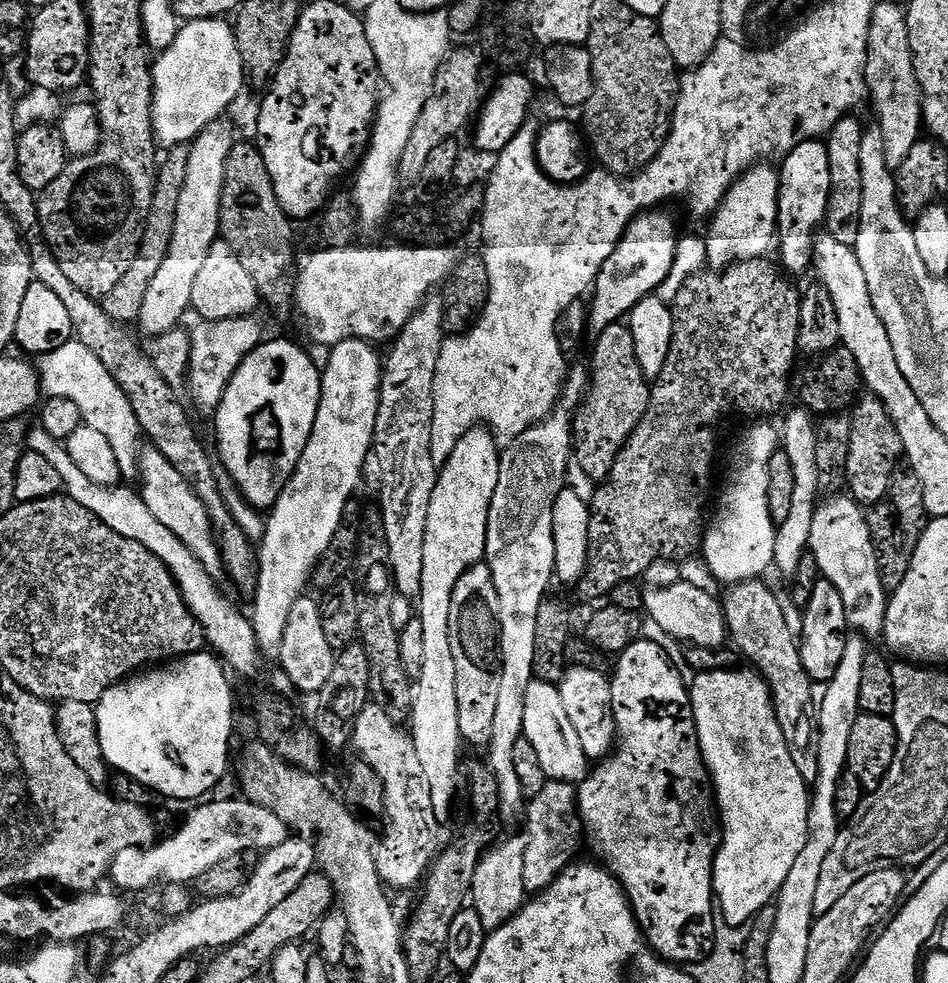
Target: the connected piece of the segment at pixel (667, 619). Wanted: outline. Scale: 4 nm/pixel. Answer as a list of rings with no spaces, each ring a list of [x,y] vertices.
[[[683,582],[665,588],[648,588],[644,594],[644,612],[666,635],[685,640],[685,645],[723,649],[729,639],[728,621],[724,618],[721,601],[712,595],[709,589]]]

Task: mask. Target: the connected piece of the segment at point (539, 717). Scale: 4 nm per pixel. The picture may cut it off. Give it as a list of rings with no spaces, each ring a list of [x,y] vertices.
[[[533,679],[526,689],[526,711],[524,711],[523,739],[534,746],[538,753],[538,766],[542,766],[548,780],[562,780],[565,784],[575,785],[584,779],[590,771],[590,761],[582,742],[578,738],[570,717],[566,715],[566,706],[562,706],[562,694],[556,684]]]

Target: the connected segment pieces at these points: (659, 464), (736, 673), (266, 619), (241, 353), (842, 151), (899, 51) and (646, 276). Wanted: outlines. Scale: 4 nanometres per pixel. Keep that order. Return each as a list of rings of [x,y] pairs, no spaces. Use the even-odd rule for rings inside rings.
[[[761,258],[759,260],[742,260],[739,264],[732,265],[731,268],[718,273],[711,270],[703,270],[697,273],[696,276],[690,277],[690,279],[685,283],[680,290],[678,290],[677,298],[670,304],[672,309],[672,321],[674,322],[674,334],[672,335],[672,345],[670,346],[670,354],[666,358],[666,366],[662,366],[662,374],[657,380],[651,385],[652,397],[648,403],[648,409],[646,414],[642,418],[642,422],[634,430],[634,434],[626,442],[626,446],[618,454],[618,458],[613,462],[612,469],[608,475],[608,479],[603,481],[597,487],[596,496],[592,499],[591,510],[592,517],[590,518],[590,543],[588,543],[588,571],[583,580],[580,581],[578,588],[579,591],[582,590],[588,596],[604,596],[607,597],[614,590],[614,586],[618,586],[624,580],[635,580],[639,581],[643,577],[644,572],[652,563],[656,560],[675,560],[677,562],[681,560],[687,560],[689,558],[695,557],[697,553],[701,551],[702,548],[702,537],[706,531],[706,516],[704,520],[704,507],[708,504],[708,491],[712,488],[712,463],[716,460],[716,427],[723,422],[727,416],[732,416],[737,412],[740,416],[756,416],[752,418],[768,418],[771,412],[776,412],[784,404],[784,399],[787,398],[788,392],[790,396],[790,381],[794,376],[794,369],[797,367],[796,364],[796,352],[798,353],[798,341],[800,338],[800,302],[801,293],[798,291],[796,293],[796,288],[791,284],[789,277],[785,275],[783,271],[775,263],[771,264],[771,259]]]
[[[733,666],[729,669],[716,668],[712,672],[696,672],[693,680],[690,680],[690,695],[692,698],[692,713],[696,723],[696,733],[700,739],[700,753],[704,756],[704,766],[707,775],[710,777],[711,787],[714,789],[714,808],[718,813],[718,824],[724,827],[724,841],[719,841],[716,849],[716,865],[712,868],[712,891],[715,903],[724,900],[724,908],[721,912],[727,918],[734,918],[735,921],[745,920],[745,918],[756,917],[763,908],[769,907],[780,895],[782,886],[794,870],[794,862],[798,862],[798,854],[802,854],[802,846],[806,846],[808,837],[808,806],[810,803],[810,784],[804,781],[805,773],[790,758],[790,750],[786,746],[786,738],[782,738],[782,730],[778,726],[778,718],[774,714],[772,705],[772,692],[768,688],[768,683],[764,677],[755,670],[743,672],[740,666]]]
[[[347,340],[331,345],[328,365],[323,365],[320,382],[320,405],[314,418],[314,430],[306,442],[306,450],[302,450],[302,458],[282,490],[278,502],[267,513],[264,526],[264,539],[258,548],[260,557],[260,573],[255,596],[251,597],[252,612],[250,619],[254,626],[254,634],[258,638],[258,646],[265,657],[279,657],[282,646],[282,634],[286,634],[286,621],[290,618],[290,610],[300,596],[305,595],[316,571],[317,564],[325,559],[331,549],[332,539],[340,525],[345,523],[344,511],[348,508],[348,499],[352,491],[360,484],[360,475],[364,472],[364,463],[368,460],[368,452],[373,451],[376,439],[376,419],[380,405],[380,378],[382,375],[382,356],[376,352],[367,340]]]
[[[232,316],[228,320],[200,320],[190,335],[190,366],[187,385],[192,386],[192,398],[202,411],[215,414],[222,398],[236,377],[238,366],[262,343],[260,324],[256,318]]]
[[[855,115],[843,116],[828,132],[826,143],[830,154],[830,198],[826,206],[823,227],[827,235],[838,238],[838,242],[851,244],[858,242],[860,215],[862,214],[862,138],[866,128],[855,120]]]
[[[877,3],[872,15],[868,35],[868,61],[864,67],[864,81],[868,83],[870,104],[876,107],[878,131],[884,139],[884,149],[889,168],[899,168],[902,158],[910,154],[911,148],[922,139],[924,102],[920,94],[920,83],[914,70],[910,34],[903,7],[896,4]]]
[[[649,210],[637,216],[629,224],[624,237],[616,243],[614,254],[610,254],[610,258],[606,258],[606,262],[600,268],[594,291],[590,296],[589,333],[599,334],[602,330],[606,330],[606,326],[621,323],[631,313],[632,308],[638,306],[638,302],[642,302],[646,296],[653,295],[662,286],[663,280],[670,274],[670,268],[674,264],[677,241],[676,224],[664,210]]]

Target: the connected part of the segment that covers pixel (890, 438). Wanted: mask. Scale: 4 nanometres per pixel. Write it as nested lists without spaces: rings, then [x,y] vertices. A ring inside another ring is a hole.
[[[868,394],[859,401],[852,416],[850,434],[850,458],[843,471],[848,475],[848,488],[853,500],[861,506],[878,503],[892,485],[892,478],[904,456],[902,438],[886,410],[886,406],[877,396]],[[864,400],[864,401],[863,401]]]

